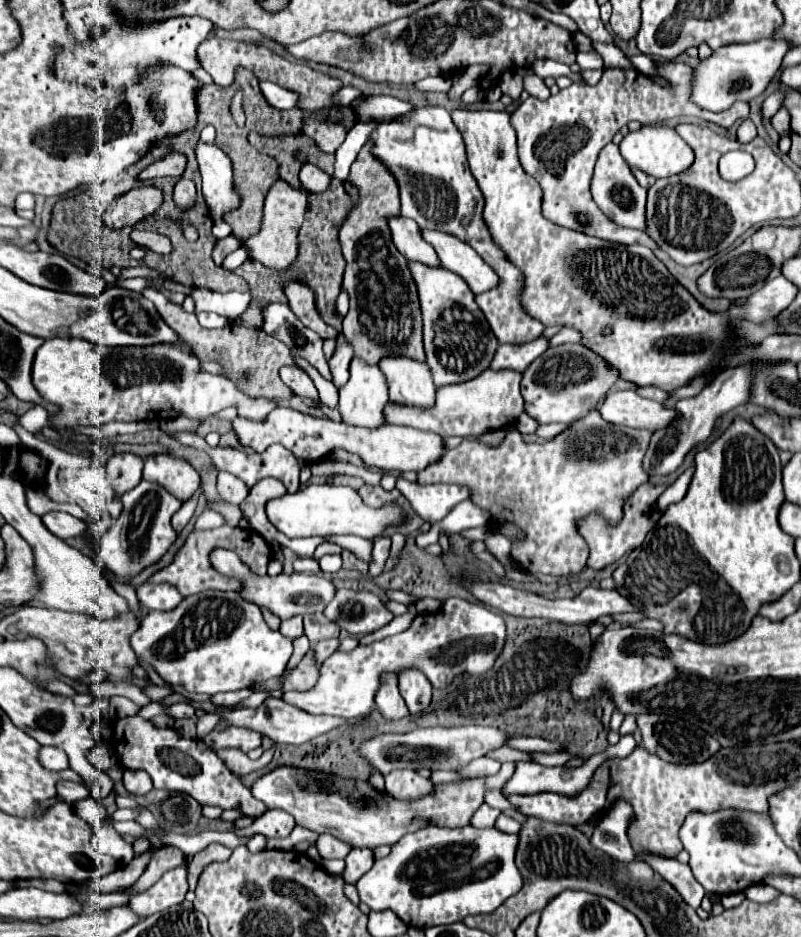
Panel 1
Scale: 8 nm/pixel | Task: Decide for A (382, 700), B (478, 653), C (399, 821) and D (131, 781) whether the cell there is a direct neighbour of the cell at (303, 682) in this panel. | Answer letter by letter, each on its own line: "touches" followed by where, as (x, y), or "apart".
A: apart
B: touches (308, 689)
C: apart
D: apart

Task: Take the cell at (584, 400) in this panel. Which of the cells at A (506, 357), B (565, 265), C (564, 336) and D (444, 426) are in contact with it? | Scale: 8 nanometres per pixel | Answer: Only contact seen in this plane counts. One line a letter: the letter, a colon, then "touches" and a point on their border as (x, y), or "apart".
A: touches (533, 360)
B: touches (602, 358)
C: touches (565, 343)
D: touches (520, 392)

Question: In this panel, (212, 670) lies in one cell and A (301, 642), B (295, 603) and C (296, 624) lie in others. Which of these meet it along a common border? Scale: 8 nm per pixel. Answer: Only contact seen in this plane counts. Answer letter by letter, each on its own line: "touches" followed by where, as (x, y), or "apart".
A: touches (291, 654)
B: touches (249, 600)
C: touches (284, 635)

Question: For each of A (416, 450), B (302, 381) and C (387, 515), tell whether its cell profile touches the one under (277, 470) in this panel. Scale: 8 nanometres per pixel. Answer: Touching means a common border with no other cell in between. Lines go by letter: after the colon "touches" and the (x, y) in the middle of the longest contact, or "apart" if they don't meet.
A: touches (282, 446)
B: apart
C: touches (296, 491)

